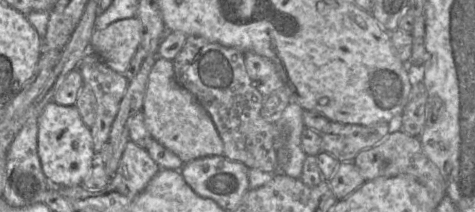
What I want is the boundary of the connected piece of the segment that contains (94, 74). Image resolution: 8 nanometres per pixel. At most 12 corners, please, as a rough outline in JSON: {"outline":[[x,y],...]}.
{"outline":[[89,50],[78,67],[96,99],[94,153],[109,141],[129,80]]}

